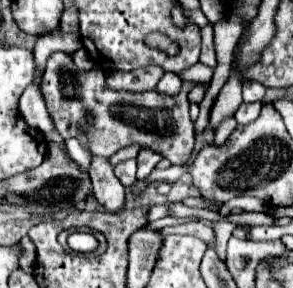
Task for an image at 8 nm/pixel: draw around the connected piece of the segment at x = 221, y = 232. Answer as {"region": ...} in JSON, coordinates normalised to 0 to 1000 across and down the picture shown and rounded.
{"region":[[[744,771],[730,806],[737,806],[737,826],[744,826],[744,854],[737,854],[737,875],[751,896],[771,896],[771,840],[778,826],[792,819],[792,799],[805,792],[805,778],[785,778],[785,771]]]}

